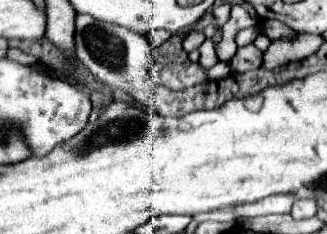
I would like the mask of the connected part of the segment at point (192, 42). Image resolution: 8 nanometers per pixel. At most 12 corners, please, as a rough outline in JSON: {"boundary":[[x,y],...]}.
{"boundary":[[198,31],[184,35],[182,45],[190,51],[198,49],[204,35]]}

